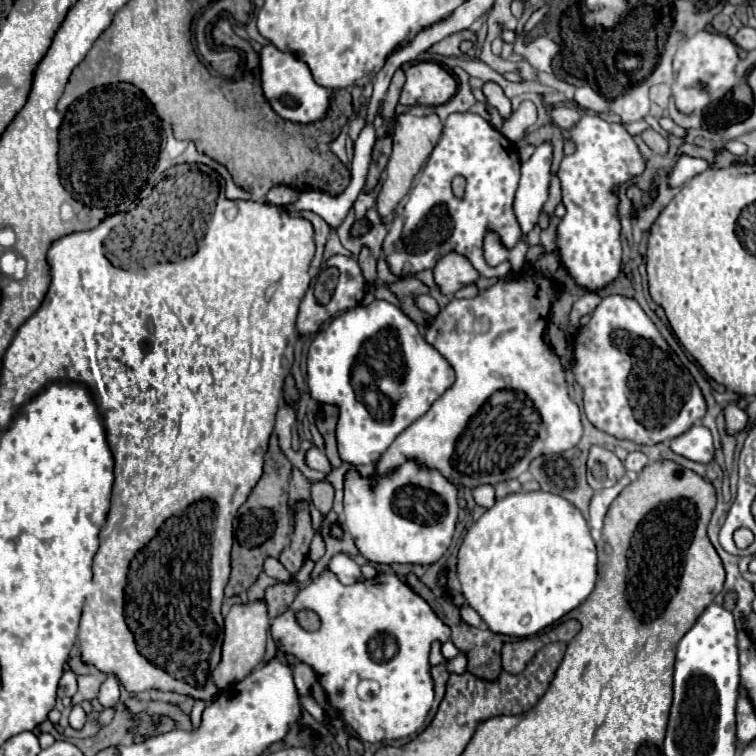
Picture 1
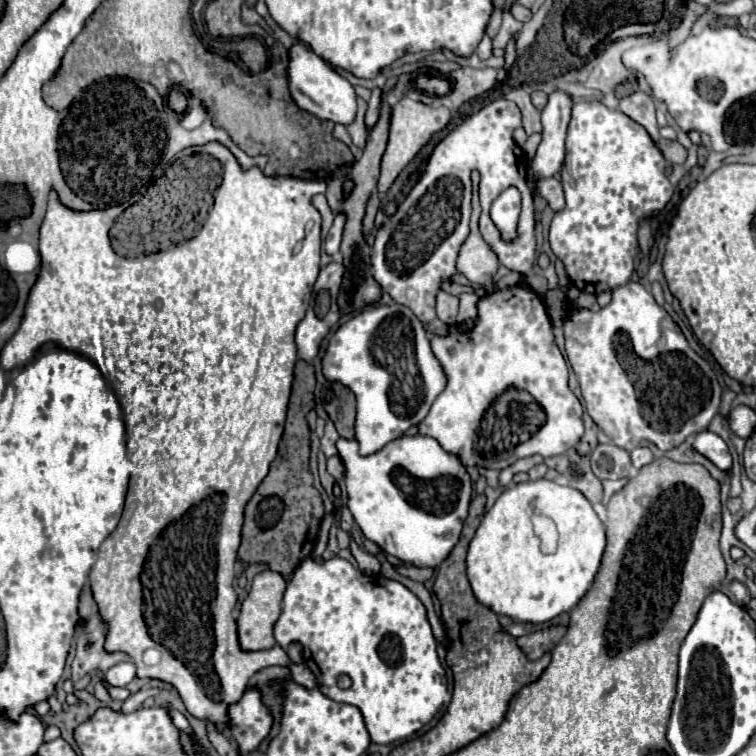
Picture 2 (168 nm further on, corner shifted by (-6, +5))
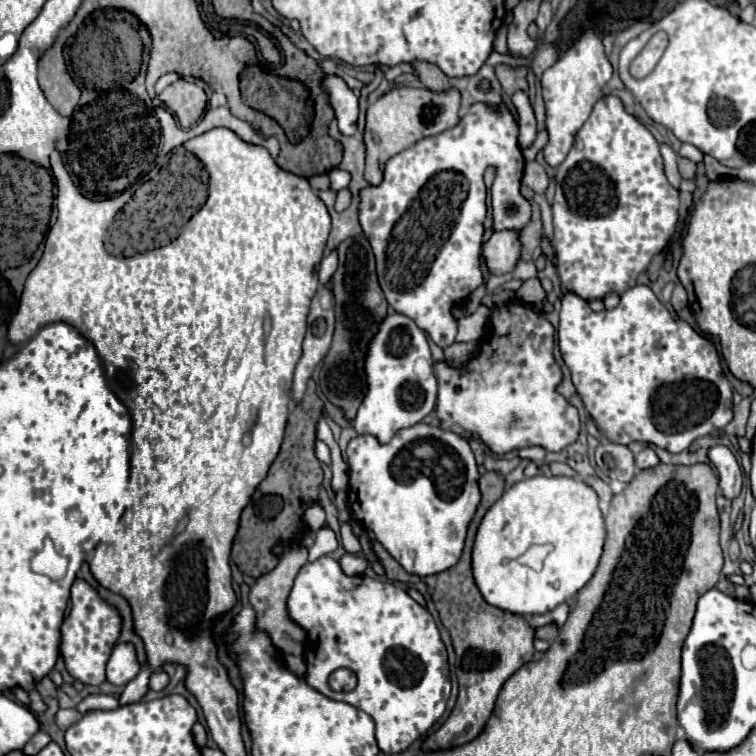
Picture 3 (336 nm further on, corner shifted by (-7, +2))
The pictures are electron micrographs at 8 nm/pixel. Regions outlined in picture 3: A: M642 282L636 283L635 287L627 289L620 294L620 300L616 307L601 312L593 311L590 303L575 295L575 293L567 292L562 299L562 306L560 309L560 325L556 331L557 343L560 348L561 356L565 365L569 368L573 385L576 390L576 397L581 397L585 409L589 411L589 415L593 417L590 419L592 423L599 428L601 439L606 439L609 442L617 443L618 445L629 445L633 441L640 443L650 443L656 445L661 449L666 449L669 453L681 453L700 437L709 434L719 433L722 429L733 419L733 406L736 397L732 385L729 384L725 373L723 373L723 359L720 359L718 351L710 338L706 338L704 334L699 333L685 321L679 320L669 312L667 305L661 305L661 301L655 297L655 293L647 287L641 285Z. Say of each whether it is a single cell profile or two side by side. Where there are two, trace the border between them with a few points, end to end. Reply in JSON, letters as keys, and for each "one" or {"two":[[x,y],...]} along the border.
{"A":"one"}

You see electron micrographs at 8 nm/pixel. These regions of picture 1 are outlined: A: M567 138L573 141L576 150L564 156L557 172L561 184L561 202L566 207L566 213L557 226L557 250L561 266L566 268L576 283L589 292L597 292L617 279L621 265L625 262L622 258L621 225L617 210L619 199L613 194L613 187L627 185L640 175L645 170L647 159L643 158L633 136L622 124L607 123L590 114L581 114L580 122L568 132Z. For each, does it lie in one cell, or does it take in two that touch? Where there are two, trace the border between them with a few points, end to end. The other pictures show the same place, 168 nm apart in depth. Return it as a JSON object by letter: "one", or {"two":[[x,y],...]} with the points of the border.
{"A":"one"}

